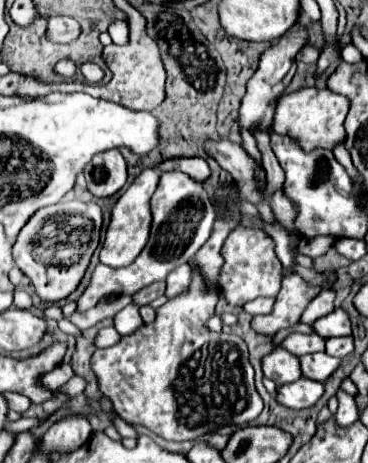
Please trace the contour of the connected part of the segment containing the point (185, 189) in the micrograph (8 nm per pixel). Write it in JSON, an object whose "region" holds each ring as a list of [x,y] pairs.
{"region":[[[181,171],[161,173],[159,187],[151,197],[151,213],[153,213],[151,235],[143,251],[137,255],[137,259],[123,269],[113,269],[99,263],[91,275],[89,285],[85,287],[77,301],[77,311],[87,311],[95,307],[101,297],[133,295],[155,281],[165,281],[165,277],[173,269],[177,269],[183,263],[189,263],[195,257],[199,247],[209,239],[213,221],[217,217],[215,207],[207,197],[203,185],[199,181],[193,181],[189,175]]]}

